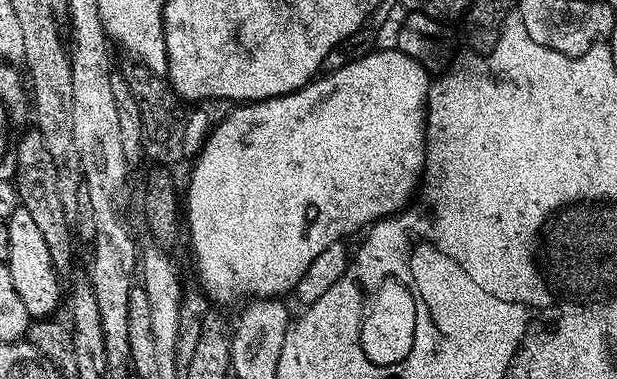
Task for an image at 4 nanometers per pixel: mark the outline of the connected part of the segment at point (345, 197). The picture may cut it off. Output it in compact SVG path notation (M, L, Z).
M394 47L391 48L385 49L384 52L372 50L367 55L362 56L360 60L350 60L348 64L341 66L341 70L320 75L303 88L297 89L296 92L290 92L284 96L275 96L272 100L257 100L244 103L242 106L236 106L224 120L218 121L215 127L211 129L211 133L207 135L207 141L203 143L202 150L199 151L191 165L191 174L185 181L185 187L187 187L187 196L185 192L185 236L191 239L191 252L195 255L195 272L199 275L198 287L212 305L235 304L238 300L247 302L252 298L283 298L286 297L286 292L287 295L294 293L297 282L301 282L301 274L305 274L305 270L309 270L313 258L317 258L317 254L321 254L321 250L325 250L325 246L333 246L346 241L348 239L346 236L351 236L354 232L359 231L359 233L362 233L378 220L384 220L386 216L396 215L412 203L423 178L423 166L427 162L427 96L431 92L433 80L432 77L427 77L430 76L428 69L417 63L413 58L409 58L409 54L398 51Z

